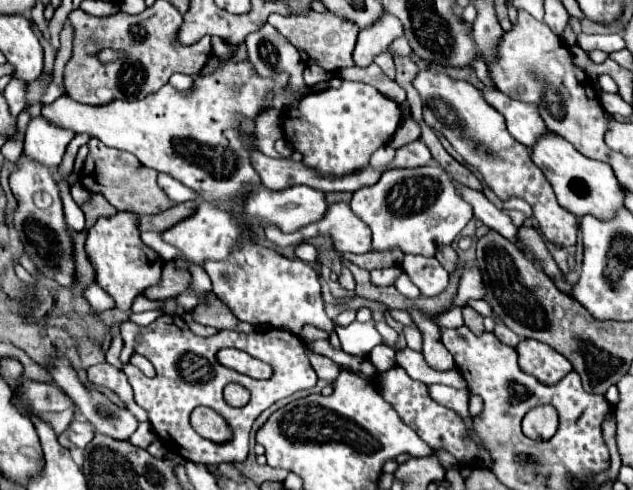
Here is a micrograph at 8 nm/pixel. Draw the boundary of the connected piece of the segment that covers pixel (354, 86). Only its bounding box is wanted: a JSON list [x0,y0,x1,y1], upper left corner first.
[282,82,400,176]

